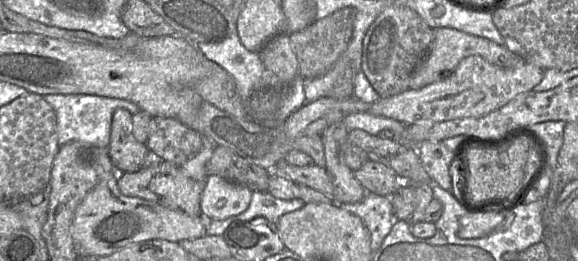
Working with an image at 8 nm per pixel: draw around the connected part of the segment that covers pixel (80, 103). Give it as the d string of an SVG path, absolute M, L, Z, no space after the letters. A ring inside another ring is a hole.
M86 94L44 95L44 100L52 106L56 115L57 138L59 148L67 143L79 141L99 148L107 148L110 139L113 113L117 109L126 109L131 114L139 113L140 108L133 102Z

